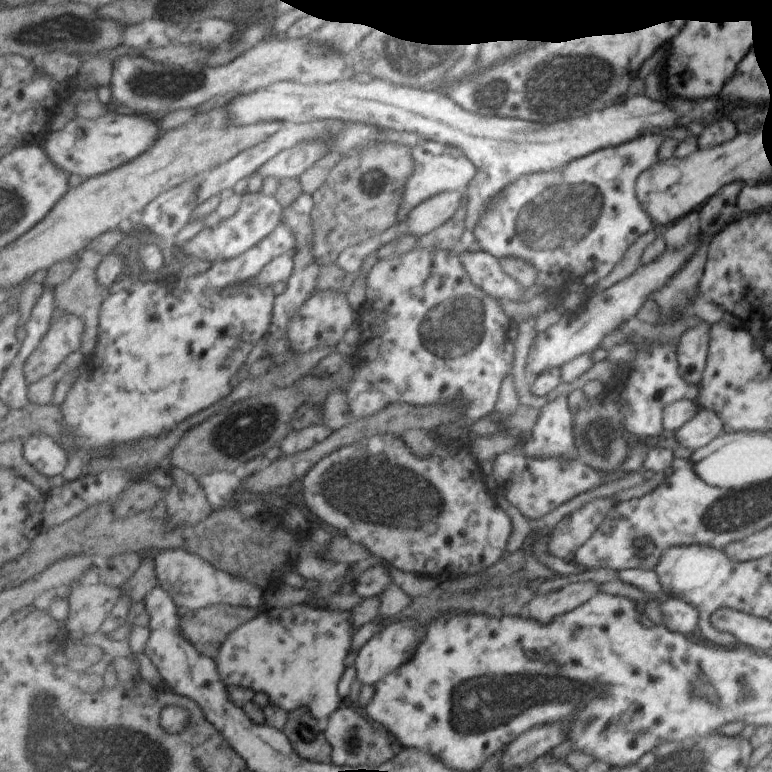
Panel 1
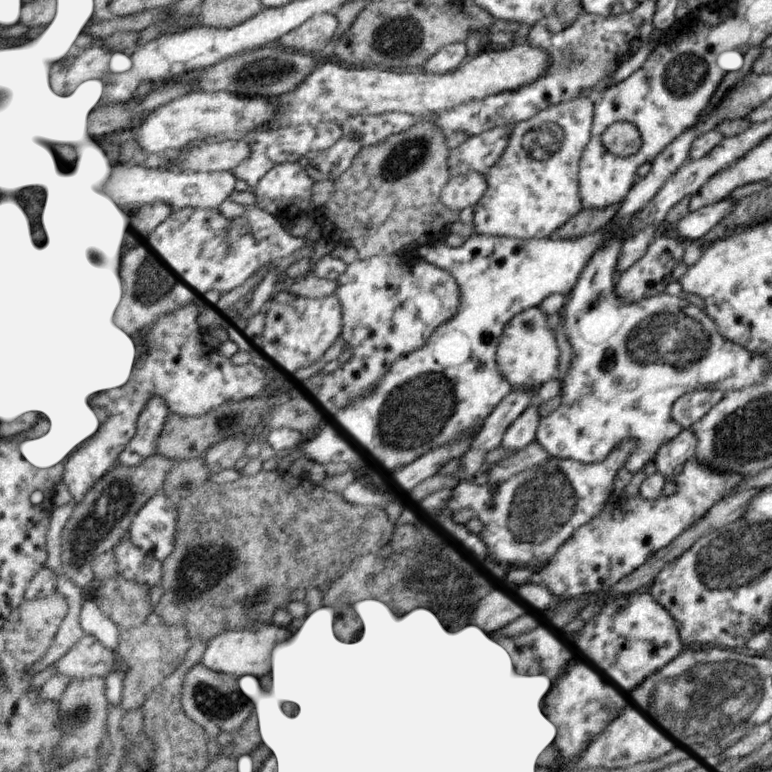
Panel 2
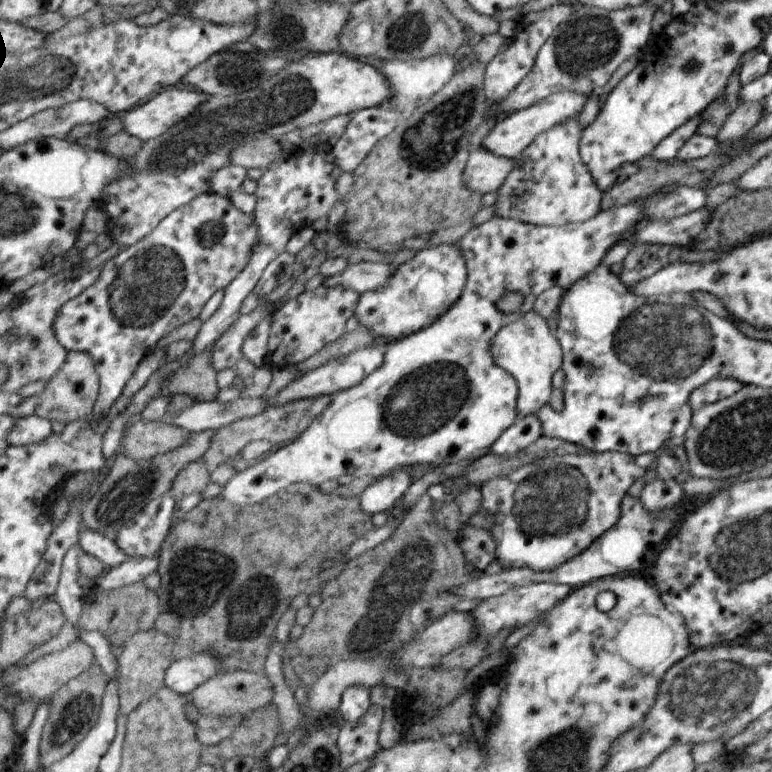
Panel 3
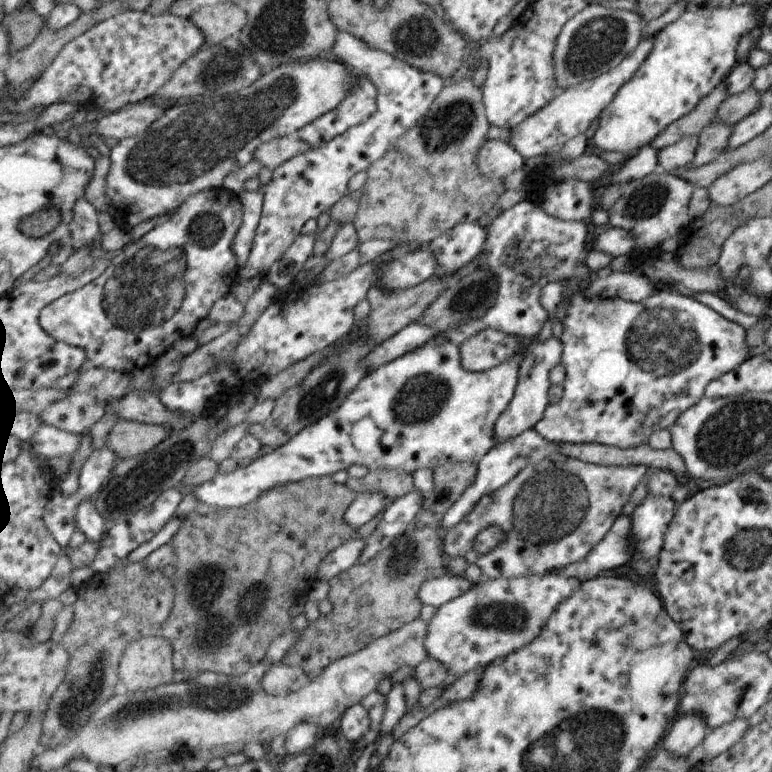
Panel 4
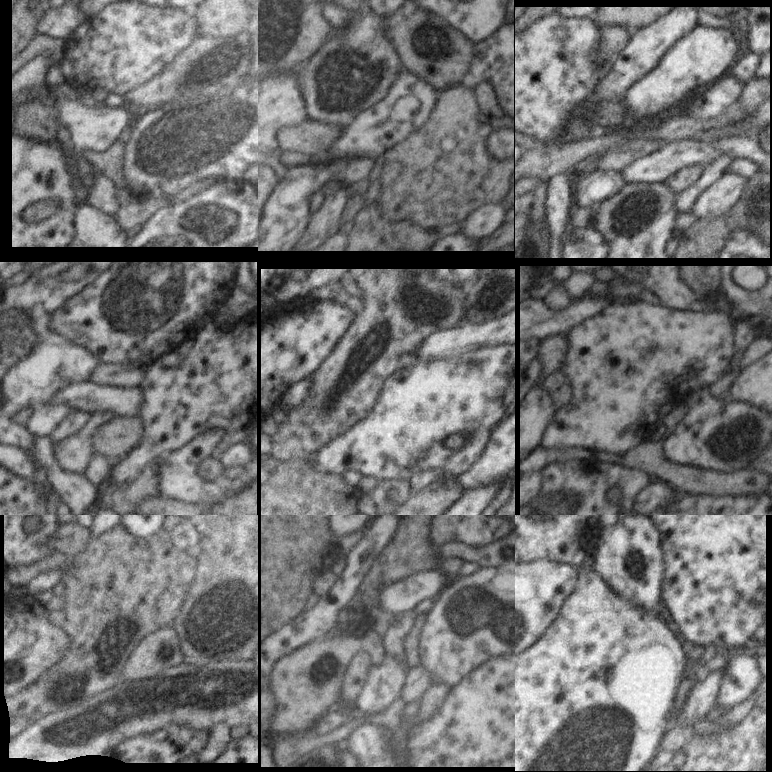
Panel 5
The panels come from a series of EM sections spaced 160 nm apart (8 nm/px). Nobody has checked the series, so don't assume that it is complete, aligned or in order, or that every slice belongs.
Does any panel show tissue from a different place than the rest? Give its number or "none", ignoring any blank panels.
none

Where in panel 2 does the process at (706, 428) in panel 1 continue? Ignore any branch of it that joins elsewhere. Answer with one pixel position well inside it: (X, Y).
(678, 452)

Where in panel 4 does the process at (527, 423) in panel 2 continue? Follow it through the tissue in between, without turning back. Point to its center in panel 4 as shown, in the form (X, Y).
(500, 465)

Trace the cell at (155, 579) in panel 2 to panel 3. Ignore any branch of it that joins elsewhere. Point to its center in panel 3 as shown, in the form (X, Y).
(108, 552)

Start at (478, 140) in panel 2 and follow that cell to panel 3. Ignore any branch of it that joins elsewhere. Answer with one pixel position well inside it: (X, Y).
(508, 138)

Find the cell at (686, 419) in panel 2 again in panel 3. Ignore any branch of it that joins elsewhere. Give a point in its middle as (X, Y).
(716, 390)

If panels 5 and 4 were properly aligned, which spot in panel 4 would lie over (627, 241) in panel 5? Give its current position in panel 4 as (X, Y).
(630, 235)

